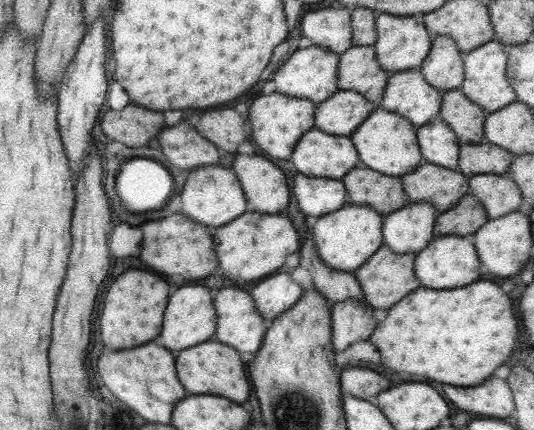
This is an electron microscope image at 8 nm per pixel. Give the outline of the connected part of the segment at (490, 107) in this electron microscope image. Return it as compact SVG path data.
M489 40L463 54L464 79L459 89L469 101L476 103L487 113L497 111L516 101L516 93L506 77L506 47L502 43Z

